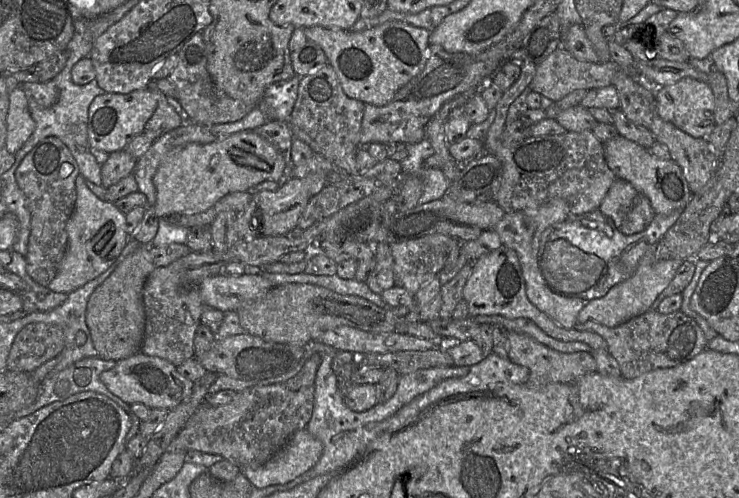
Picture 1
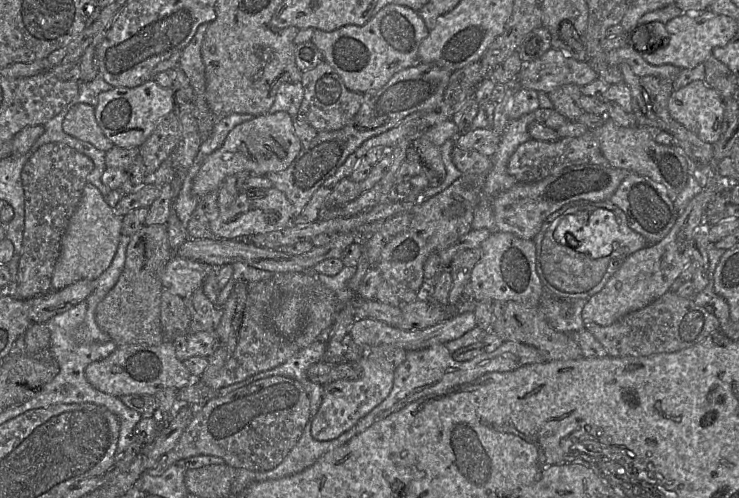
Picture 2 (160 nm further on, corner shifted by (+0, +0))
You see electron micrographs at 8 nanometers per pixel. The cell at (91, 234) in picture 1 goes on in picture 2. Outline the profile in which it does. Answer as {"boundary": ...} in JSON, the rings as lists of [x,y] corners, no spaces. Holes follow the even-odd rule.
{"boundary":[[[87,182],[61,242],[51,278],[51,290],[60,290],[79,280],[95,280],[111,264],[121,237],[122,217],[110,207],[100,190]]]}

